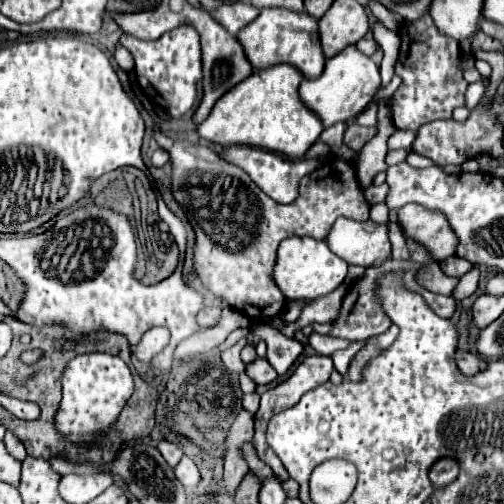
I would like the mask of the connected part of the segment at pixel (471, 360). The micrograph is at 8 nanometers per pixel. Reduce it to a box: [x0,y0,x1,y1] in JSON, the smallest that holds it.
[456,349,486,375]

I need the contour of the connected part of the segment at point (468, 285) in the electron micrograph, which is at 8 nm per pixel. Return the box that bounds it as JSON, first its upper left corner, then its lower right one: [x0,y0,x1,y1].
[452,267,480,301]

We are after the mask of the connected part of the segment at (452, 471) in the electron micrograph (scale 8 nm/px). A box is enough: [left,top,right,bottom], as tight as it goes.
[430,459,458,487]

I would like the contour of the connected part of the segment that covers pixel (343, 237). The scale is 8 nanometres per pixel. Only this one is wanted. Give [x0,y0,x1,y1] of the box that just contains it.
[326,219,390,267]

